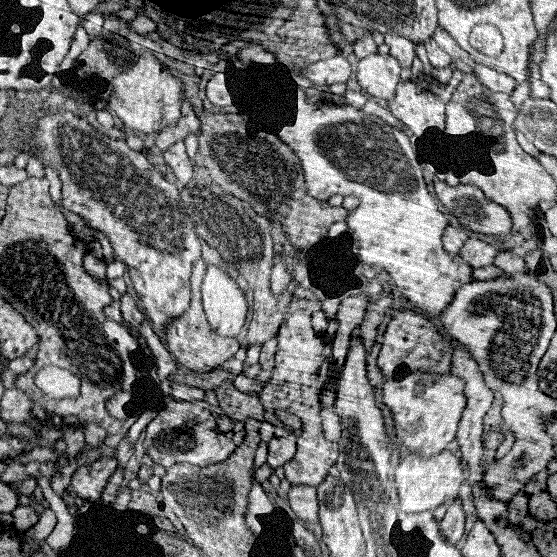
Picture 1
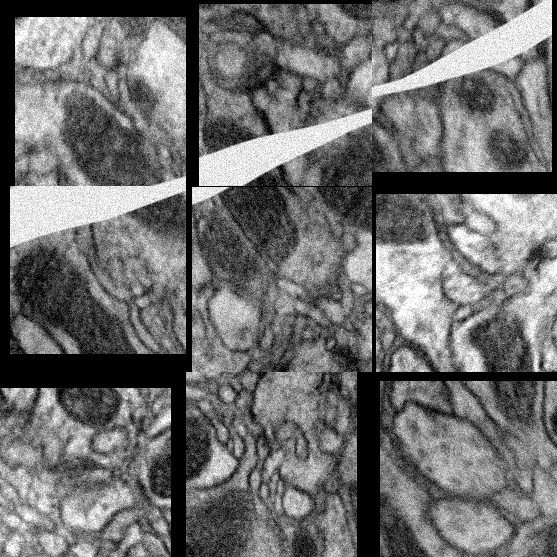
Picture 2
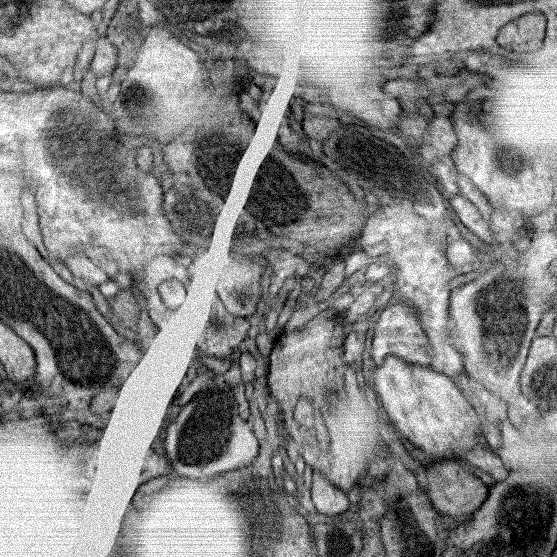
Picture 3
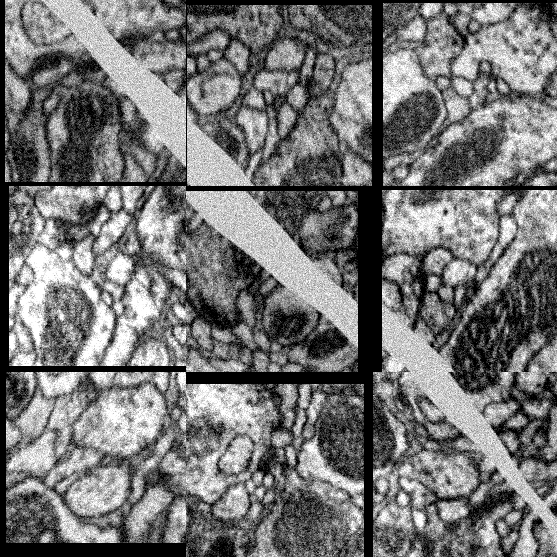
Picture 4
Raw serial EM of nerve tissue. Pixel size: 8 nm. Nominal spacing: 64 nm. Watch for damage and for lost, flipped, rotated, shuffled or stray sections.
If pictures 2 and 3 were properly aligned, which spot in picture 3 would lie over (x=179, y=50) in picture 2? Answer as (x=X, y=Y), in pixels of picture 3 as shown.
(x=176, y=52)

